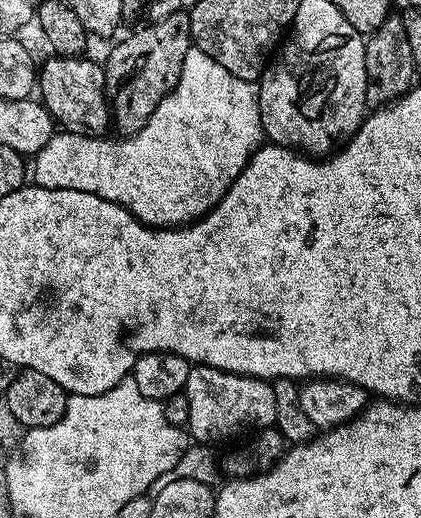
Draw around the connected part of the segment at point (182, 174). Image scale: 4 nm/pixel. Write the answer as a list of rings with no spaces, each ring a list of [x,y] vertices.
[[[192,47],[188,51],[188,55],[184,55],[184,67],[180,71],[180,79],[176,83],[176,87],[162,100],[160,107],[156,107],[156,111],[152,111],[148,123],[144,123],[144,127],[138,133],[131,133],[118,139],[122,141],[109,141],[108,138],[109,136],[106,135],[91,135],[89,133],[55,132],[54,136],[48,139],[48,143],[44,143],[44,147],[40,147],[40,151],[33,154],[33,184],[45,189],[79,189],[80,191],[88,191],[92,195],[100,195],[104,199],[115,201],[117,205],[127,209],[143,225],[151,227],[181,227],[188,225],[192,221],[197,221],[198,218],[210,212],[217,205],[218,200],[229,191],[230,185],[238,178],[242,168],[250,162],[252,154],[257,151],[259,145],[263,144],[264,134],[262,120],[260,119],[258,86],[253,81],[236,79],[236,75],[232,75],[232,71],[224,71],[224,67],[220,67],[220,63],[216,63],[216,59],[204,55],[204,51],[200,51],[197,47]]]

